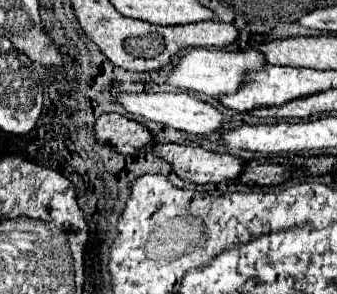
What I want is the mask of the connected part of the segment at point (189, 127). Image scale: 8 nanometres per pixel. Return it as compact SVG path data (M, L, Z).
M122 93L116 97L116 103L120 103L130 115L144 117L148 121L162 123L166 127L174 127L178 131L194 133L194 135L208 135L210 131L216 131L222 127L222 113L214 109L212 105L196 99L188 93Z

